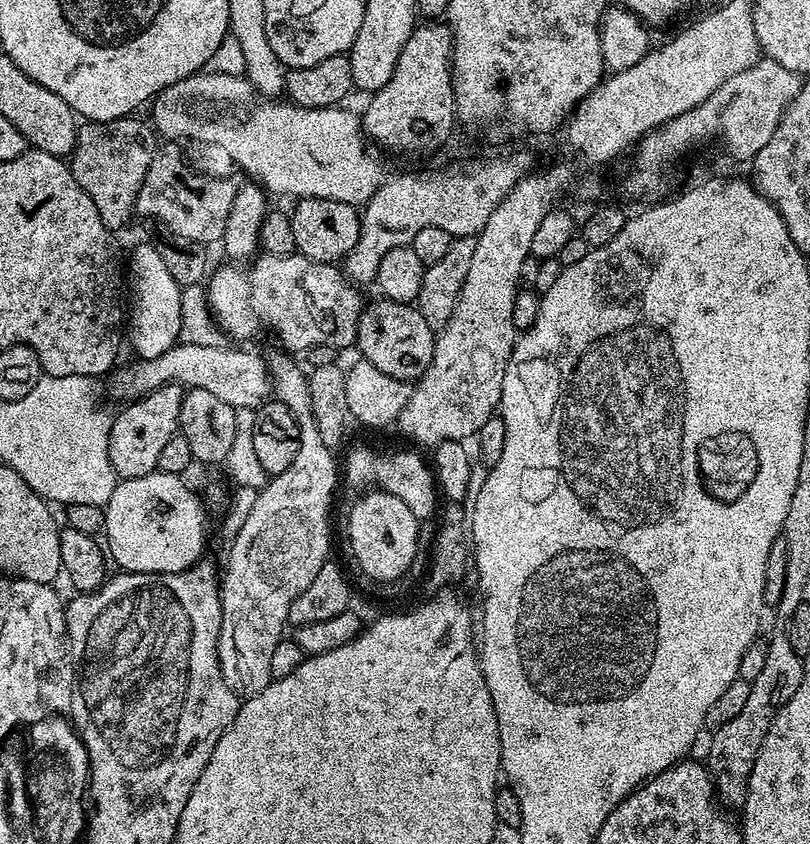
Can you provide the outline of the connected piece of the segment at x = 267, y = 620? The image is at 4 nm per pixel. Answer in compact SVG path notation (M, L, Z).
M280 352L269 355L266 360L270 388L275 399L289 408L298 422L298 454L286 471L271 477L269 484L257 491L250 514L246 514L242 526L231 537L228 569L222 572L218 662L226 686L241 698L258 694L272 683L270 662L274 646L278 646L285 635L284 628L289 627L290 606L294 598L314 582L318 570L329 563L328 511L332 508L336 488L338 492L338 460L336 464L333 449L328 448L326 442L322 442L322 434L318 434L305 369L300 369L291 355Z

